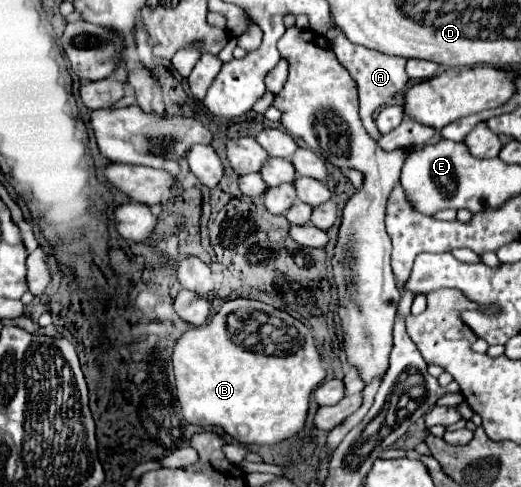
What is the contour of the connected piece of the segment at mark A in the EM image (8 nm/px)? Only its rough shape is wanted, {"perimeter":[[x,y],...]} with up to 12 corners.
{"perimeter":[[355,45],[331,49],[357,81],[359,116],[377,142],[373,113],[403,93],[405,59]]}

